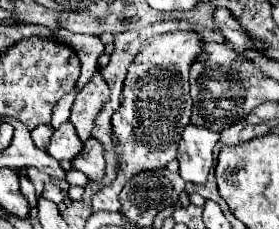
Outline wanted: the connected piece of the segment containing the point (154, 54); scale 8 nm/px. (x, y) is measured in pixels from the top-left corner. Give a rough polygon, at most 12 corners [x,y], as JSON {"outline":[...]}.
{"outline":[[196,32],[150,38],[112,116],[116,180],[92,212],[122,186],[176,158],[190,124]]}

